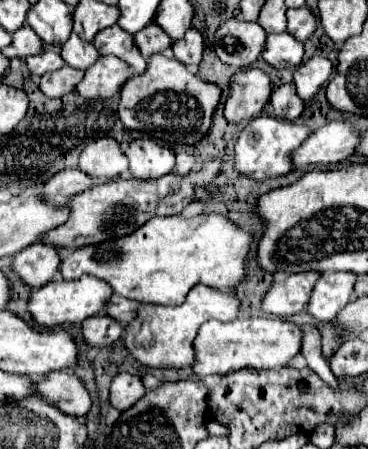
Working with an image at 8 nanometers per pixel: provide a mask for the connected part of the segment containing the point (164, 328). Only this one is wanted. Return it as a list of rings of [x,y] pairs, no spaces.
[[[194,286],[180,306],[140,306],[136,316],[124,328],[124,346],[140,364],[150,368],[186,368],[194,358],[194,338],[206,320],[234,320],[238,318],[240,300],[230,292],[212,290],[208,286]]]

